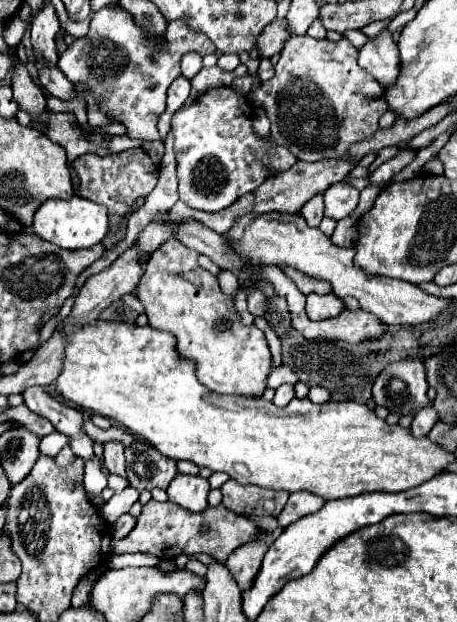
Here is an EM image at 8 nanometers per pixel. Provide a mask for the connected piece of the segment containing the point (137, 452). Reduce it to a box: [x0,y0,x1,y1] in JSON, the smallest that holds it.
[125,437,177,491]

